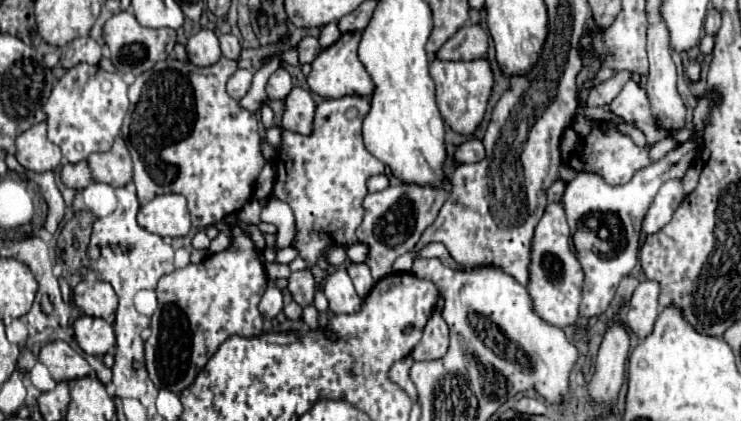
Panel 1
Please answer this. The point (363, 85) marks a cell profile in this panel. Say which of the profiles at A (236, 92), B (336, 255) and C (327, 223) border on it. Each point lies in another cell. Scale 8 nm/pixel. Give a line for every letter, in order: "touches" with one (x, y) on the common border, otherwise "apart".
A: apart
B: apart
C: touches (346, 95)

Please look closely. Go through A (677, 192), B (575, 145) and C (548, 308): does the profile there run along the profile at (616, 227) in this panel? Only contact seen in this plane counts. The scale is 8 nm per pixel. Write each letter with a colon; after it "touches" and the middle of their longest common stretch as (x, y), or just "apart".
A: touches (652, 202)
B: touches (609, 183)
C: touches (583, 284)

